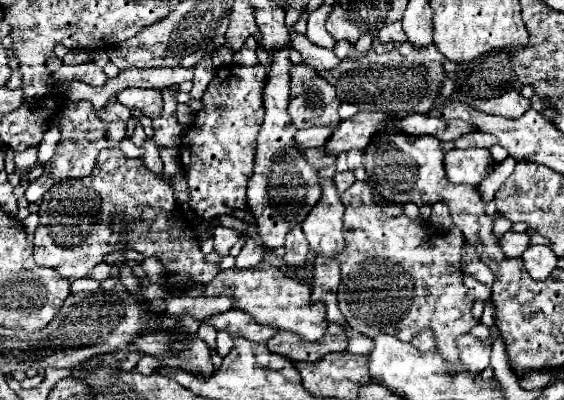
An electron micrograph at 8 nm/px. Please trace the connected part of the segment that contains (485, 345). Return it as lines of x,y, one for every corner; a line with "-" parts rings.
490,330
488,340
480,340
472,334
463,334
457,338
460,359
470,368
472,374
480,374
490,366
492,342
498,338
498,330

